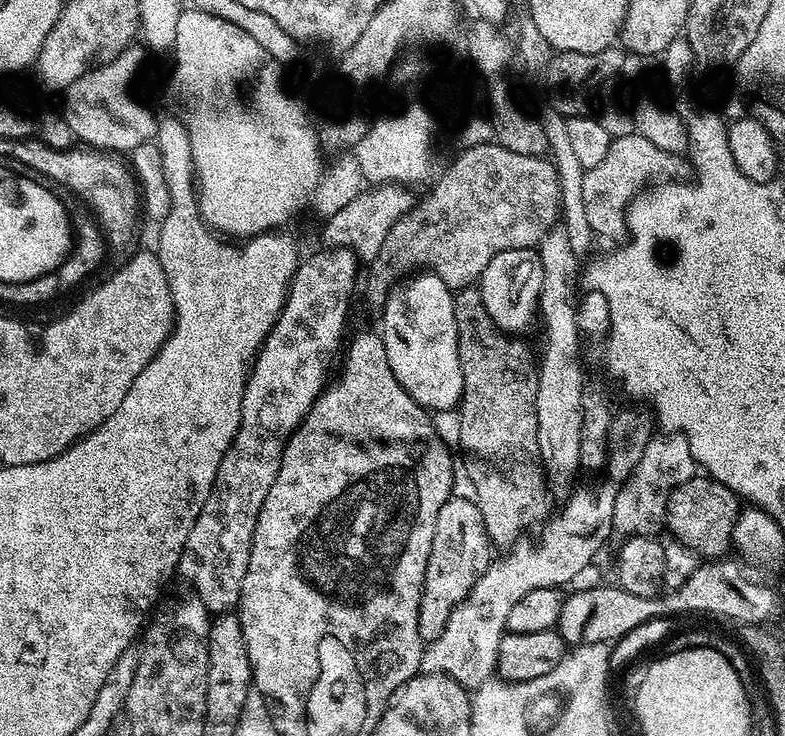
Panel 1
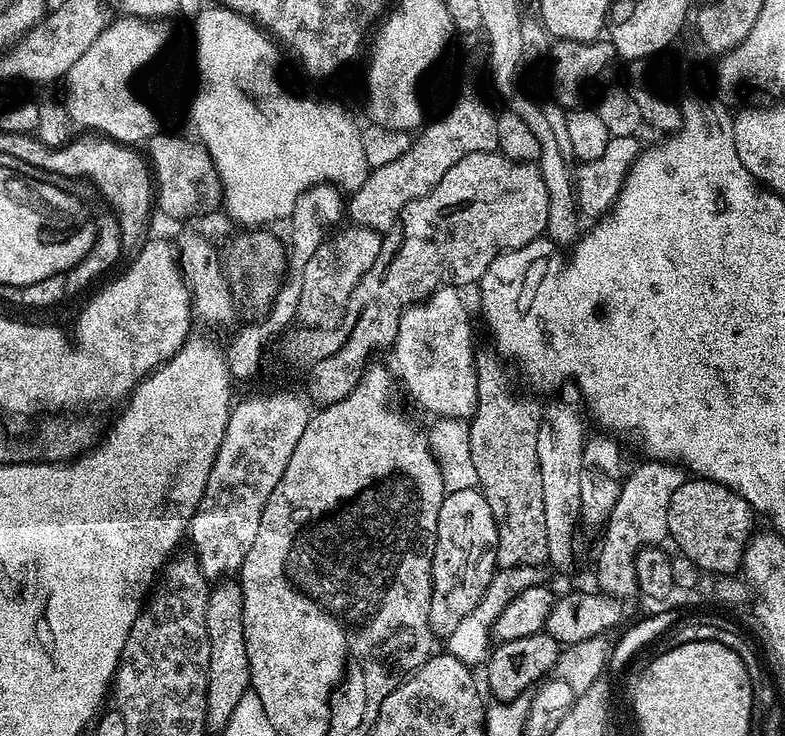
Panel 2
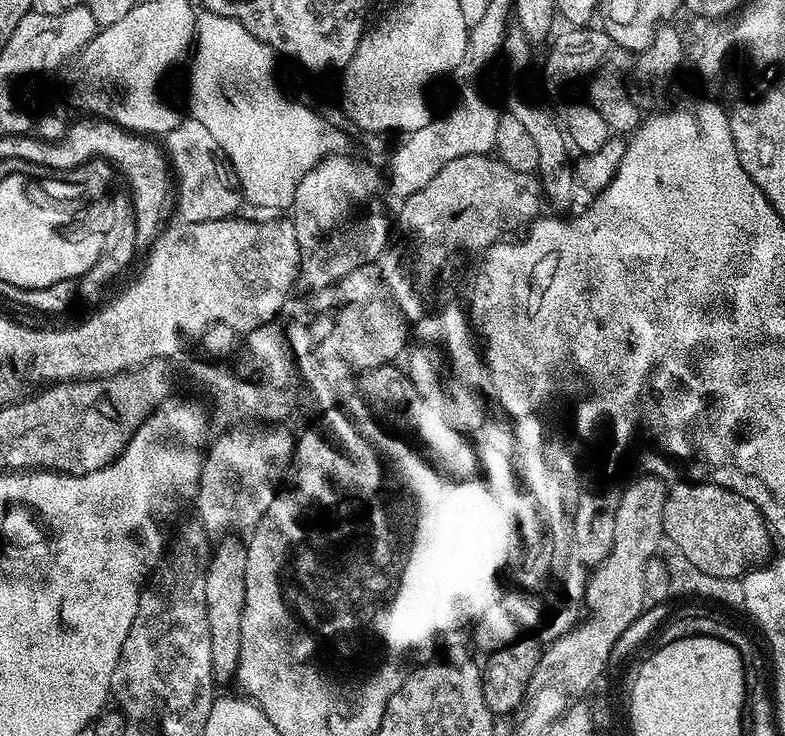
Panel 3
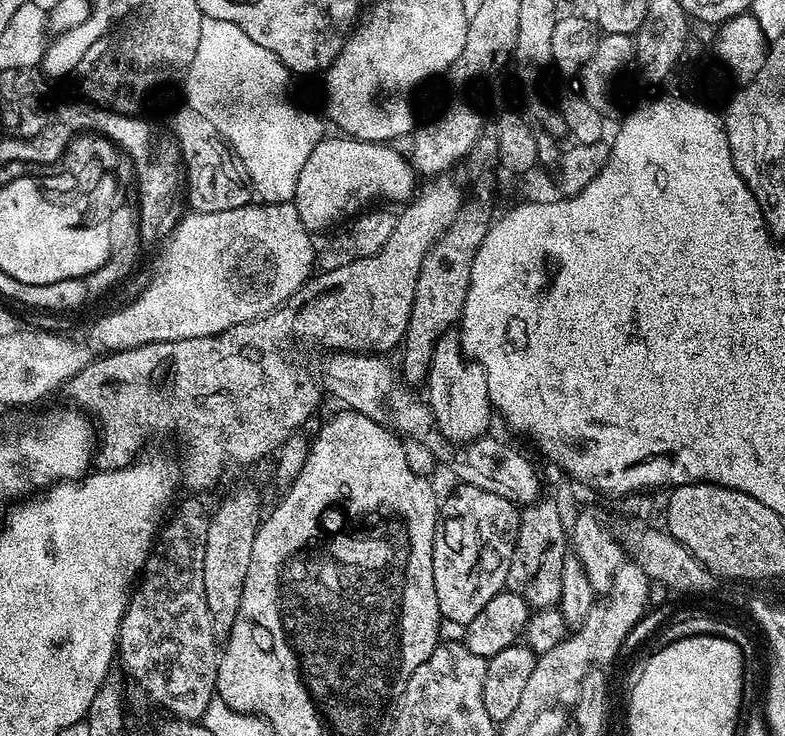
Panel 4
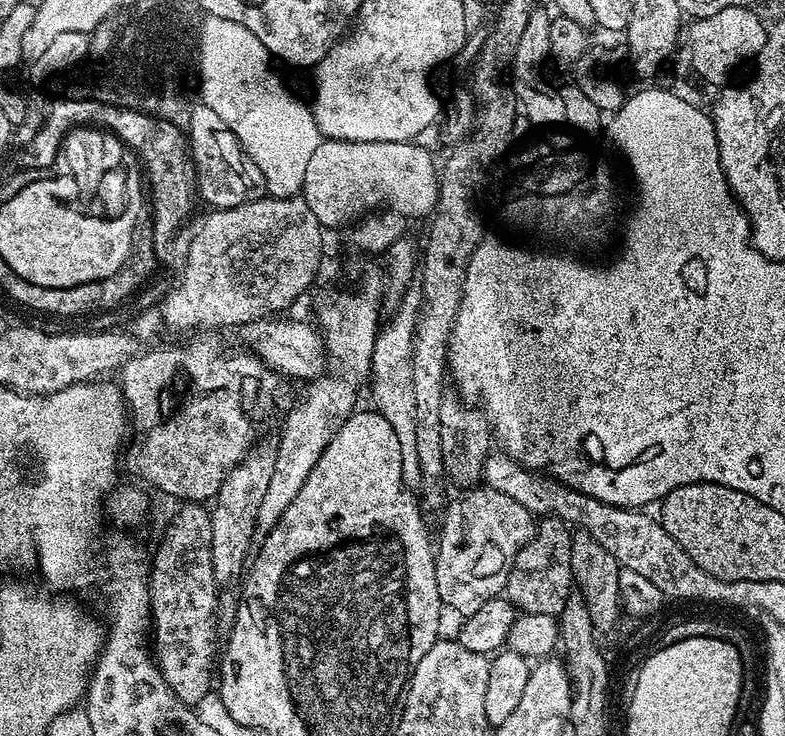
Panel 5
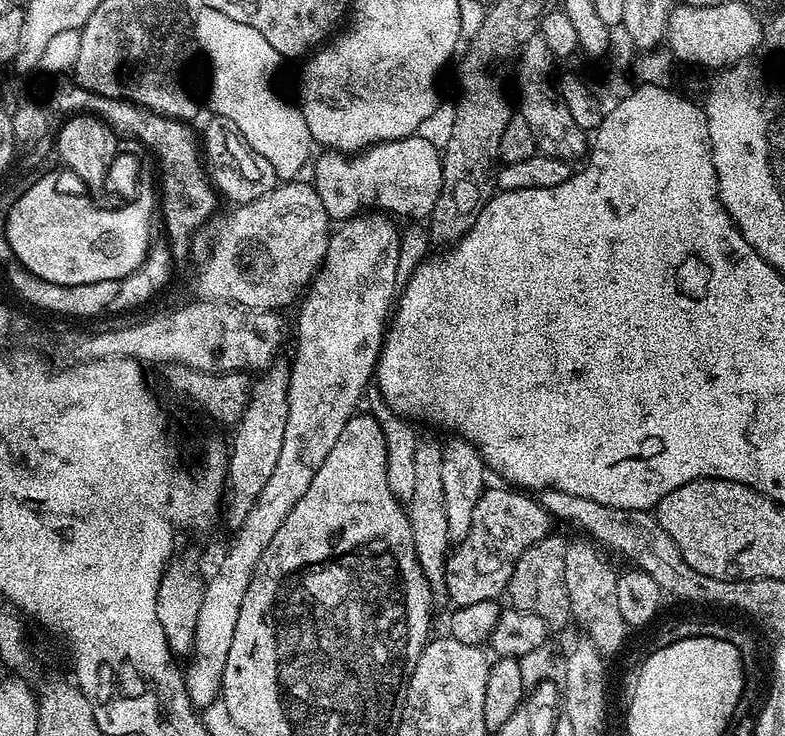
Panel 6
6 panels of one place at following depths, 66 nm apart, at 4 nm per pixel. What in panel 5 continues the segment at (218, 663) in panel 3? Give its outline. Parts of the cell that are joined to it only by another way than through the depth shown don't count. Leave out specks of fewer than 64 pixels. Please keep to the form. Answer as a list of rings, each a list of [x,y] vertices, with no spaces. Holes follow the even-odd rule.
[[[257,439],[246,455],[232,467],[210,504],[212,513],[210,554],[214,566],[214,578],[220,586],[230,583],[231,580],[241,579],[246,568],[246,561],[253,551],[252,536],[257,535],[258,510],[262,506],[262,497],[266,494],[270,477],[274,474],[274,458],[276,457],[276,440],[264,439]]]

